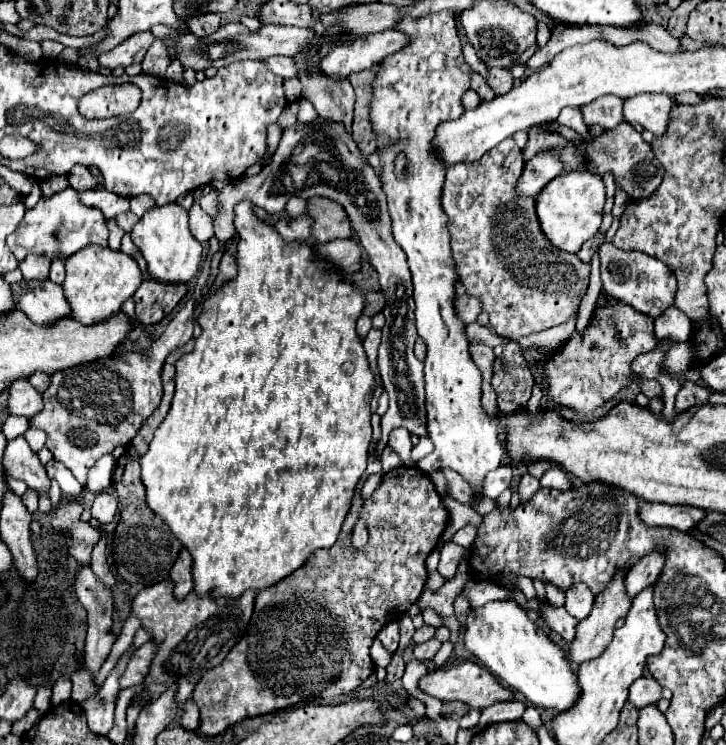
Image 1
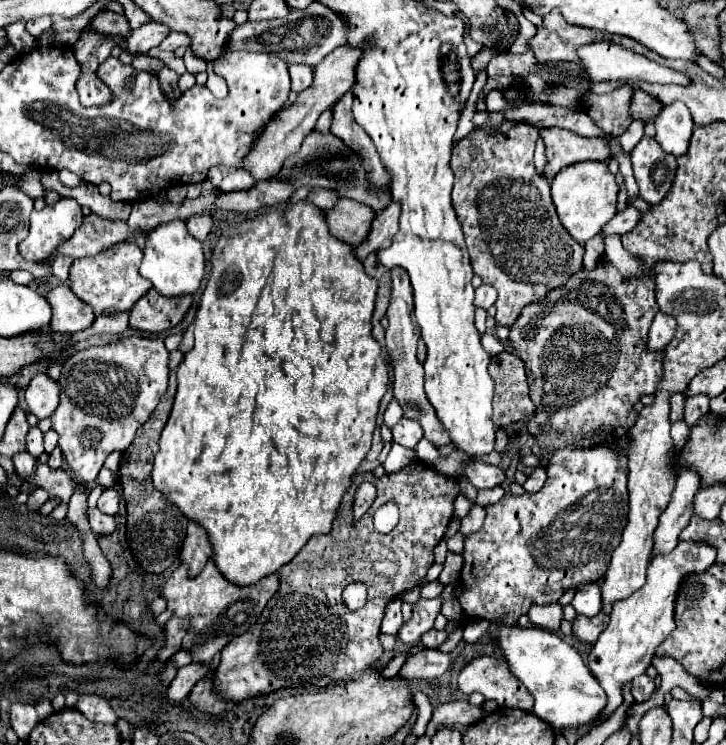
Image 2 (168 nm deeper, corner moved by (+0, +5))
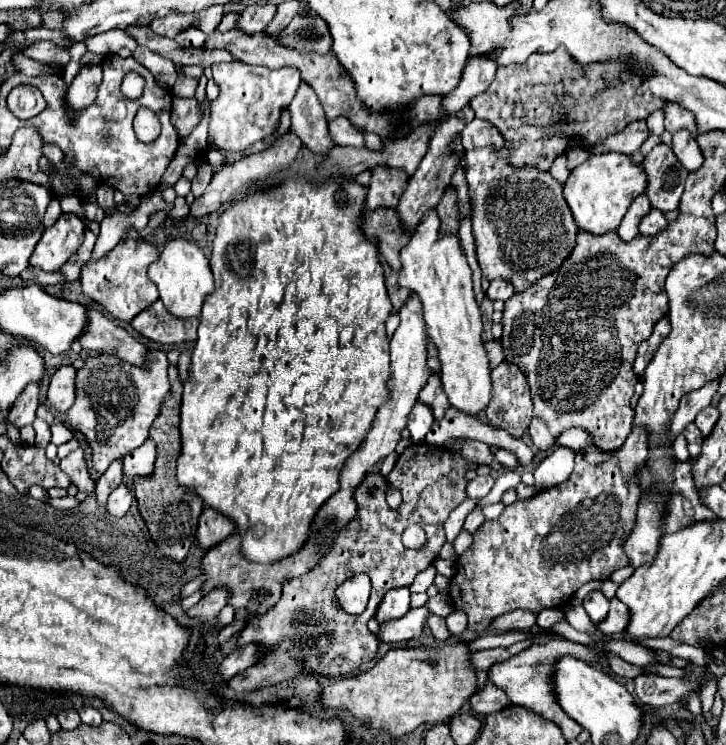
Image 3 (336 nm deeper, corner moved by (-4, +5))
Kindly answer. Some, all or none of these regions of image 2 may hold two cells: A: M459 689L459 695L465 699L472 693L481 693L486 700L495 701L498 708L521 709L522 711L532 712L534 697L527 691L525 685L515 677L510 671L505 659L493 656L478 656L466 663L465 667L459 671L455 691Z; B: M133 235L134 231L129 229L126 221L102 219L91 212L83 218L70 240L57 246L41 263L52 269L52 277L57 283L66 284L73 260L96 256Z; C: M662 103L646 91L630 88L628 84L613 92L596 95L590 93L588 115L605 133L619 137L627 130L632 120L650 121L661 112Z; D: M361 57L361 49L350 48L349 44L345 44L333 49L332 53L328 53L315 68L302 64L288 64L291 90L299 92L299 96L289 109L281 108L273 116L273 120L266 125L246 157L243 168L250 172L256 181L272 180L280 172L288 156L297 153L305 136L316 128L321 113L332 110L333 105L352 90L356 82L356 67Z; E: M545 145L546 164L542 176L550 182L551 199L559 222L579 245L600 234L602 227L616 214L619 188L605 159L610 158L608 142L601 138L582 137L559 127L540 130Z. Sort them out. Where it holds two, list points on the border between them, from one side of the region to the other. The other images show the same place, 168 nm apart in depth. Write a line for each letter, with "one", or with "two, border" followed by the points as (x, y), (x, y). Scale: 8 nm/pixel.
A: one
B: two, border (74, 259), (60, 253), (49, 267)
C: two, border (632, 88), (628, 104), (628, 113), (632, 119)
D: two, border (313, 68), (310, 84), (299, 92)
E: two, border (604, 162), (600, 160), (585, 160), (569, 164), (561, 168), (550, 181)

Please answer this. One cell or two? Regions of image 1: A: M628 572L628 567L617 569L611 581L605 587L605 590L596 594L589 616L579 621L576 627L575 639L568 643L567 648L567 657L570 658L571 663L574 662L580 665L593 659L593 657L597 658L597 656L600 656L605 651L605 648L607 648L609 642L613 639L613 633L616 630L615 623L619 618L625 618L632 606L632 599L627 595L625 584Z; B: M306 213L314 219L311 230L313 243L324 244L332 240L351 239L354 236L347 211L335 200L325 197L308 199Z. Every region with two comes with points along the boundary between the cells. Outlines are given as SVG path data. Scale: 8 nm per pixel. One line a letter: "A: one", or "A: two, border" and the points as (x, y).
A: one
B: one

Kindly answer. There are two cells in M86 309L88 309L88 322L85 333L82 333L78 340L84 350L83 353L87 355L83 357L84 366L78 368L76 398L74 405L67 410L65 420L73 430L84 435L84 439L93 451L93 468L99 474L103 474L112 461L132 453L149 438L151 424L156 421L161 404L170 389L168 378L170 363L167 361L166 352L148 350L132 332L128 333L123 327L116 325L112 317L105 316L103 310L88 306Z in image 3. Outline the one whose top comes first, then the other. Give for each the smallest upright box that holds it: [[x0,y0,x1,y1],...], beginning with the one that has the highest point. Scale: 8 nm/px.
[[79,306,148,368],[65,350,170,474]]

